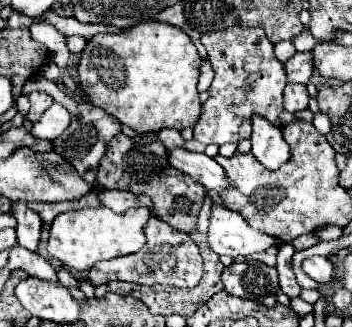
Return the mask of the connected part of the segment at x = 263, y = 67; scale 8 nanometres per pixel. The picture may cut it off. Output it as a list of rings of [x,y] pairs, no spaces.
[[[230,27],[224,31],[210,31],[202,35],[202,45],[208,53],[208,59],[214,67],[214,81],[210,85],[210,99],[202,105],[202,115],[194,125],[194,139],[204,145],[224,145],[224,143],[240,143],[242,139],[250,139],[250,117],[254,113],[266,117],[268,121],[278,125],[278,115],[284,111],[282,107],[282,91],[286,85],[286,73],[282,63],[274,57],[274,45],[268,41],[264,29],[260,27]]]

